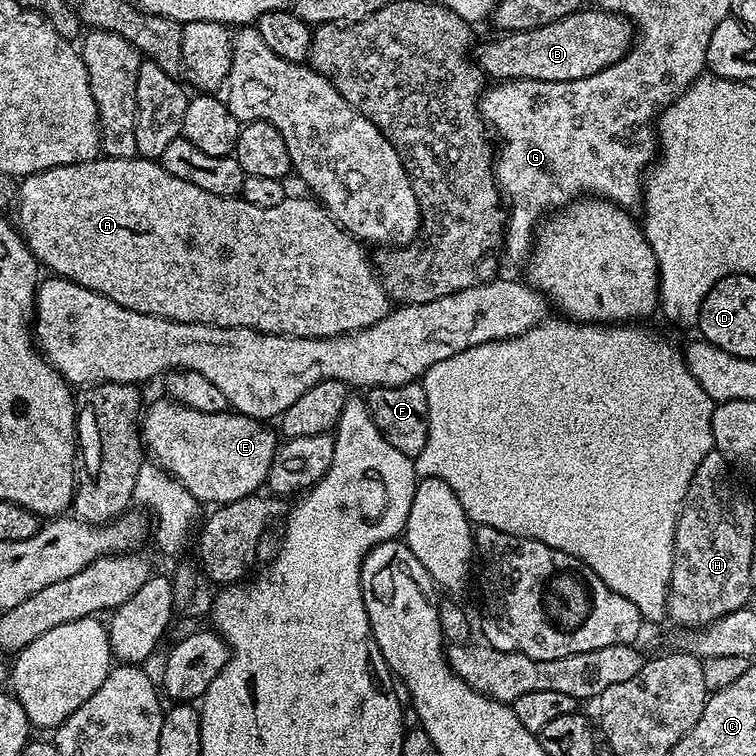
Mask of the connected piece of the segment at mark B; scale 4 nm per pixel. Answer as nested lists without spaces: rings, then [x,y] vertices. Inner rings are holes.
[[[595,6],[581,7],[579,12],[571,12],[558,22],[538,26],[521,32],[505,32],[497,35],[497,40],[488,40],[485,44],[477,43],[474,59],[483,70],[485,77],[493,81],[505,80],[545,80],[546,82],[574,82],[598,74],[606,66],[618,62],[634,43],[634,28],[619,12],[610,12]]]

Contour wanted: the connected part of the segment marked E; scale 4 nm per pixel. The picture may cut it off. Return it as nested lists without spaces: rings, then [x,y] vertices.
[[[171,398],[156,400],[145,407],[142,412],[142,439],[154,455],[155,463],[163,466],[171,475],[194,494],[201,505],[219,506],[241,500],[259,493],[265,487],[272,459],[276,457],[278,447],[277,433],[271,432],[269,425],[263,420],[255,420],[242,416],[235,410],[206,414],[194,410],[190,406],[178,403]]]

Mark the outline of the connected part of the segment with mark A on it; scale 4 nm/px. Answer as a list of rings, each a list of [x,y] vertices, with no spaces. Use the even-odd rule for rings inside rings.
[[[114,156],[111,158],[97,158],[95,160],[87,160],[86,162],[78,162],[77,164],[67,164],[66,166],[58,166],[50,170],[42,170],[35,172],[33,176],[25,176],[18,184],[18,199],[15,201],[14,209],[16,208],[16,220],[14,216],[14,224],[21,236],[24,238],[28,249],[32,251],[33,256],[41,265],[44,264],[49,268],[49,273],[55,274],[57,277],[73,280],[75,284],[82,285],[83,288],[94,290],[98,294],[102,294],[106,298],[110,298],[114,302],[118,302],[118,306],[122,306],[126,310],[134,310],[141,312],[147,316],[157,316],[158,318],[166,318],[174,322],[182,322],[183,324],[209,324],[215,328],[249,328],[255,332],[269,332],[270,334],[278,334],[279,336],[301,336],[302,338],[330,338],[331,336],[345,336],[347,332],[357,332],[363,328],[368,328],[374,322],[378,322],[383,316],[387,316],[390,311],[390,301],[388,294],[377,269],[368,261],[368,256],[364,253],[365,245],[356,237],[350,235],[342,225],[334,219],[333,216],[325,210],[324,205],[317,202],[315,199],[307,198],[308,200],[292,200],[285,198],[282,202],[278,202],[278,206],[250,206],[250,202],[246,202],[243,198],[235,196],[219,196],[218,194],[206,194],[206,190],[202,190],[198,186],[190,186],[190,182],[182,182],[182,178],[174,178],[174,174],[170,174],[164,169],[163,164],[143,158],[129,158],[126,156]]]

